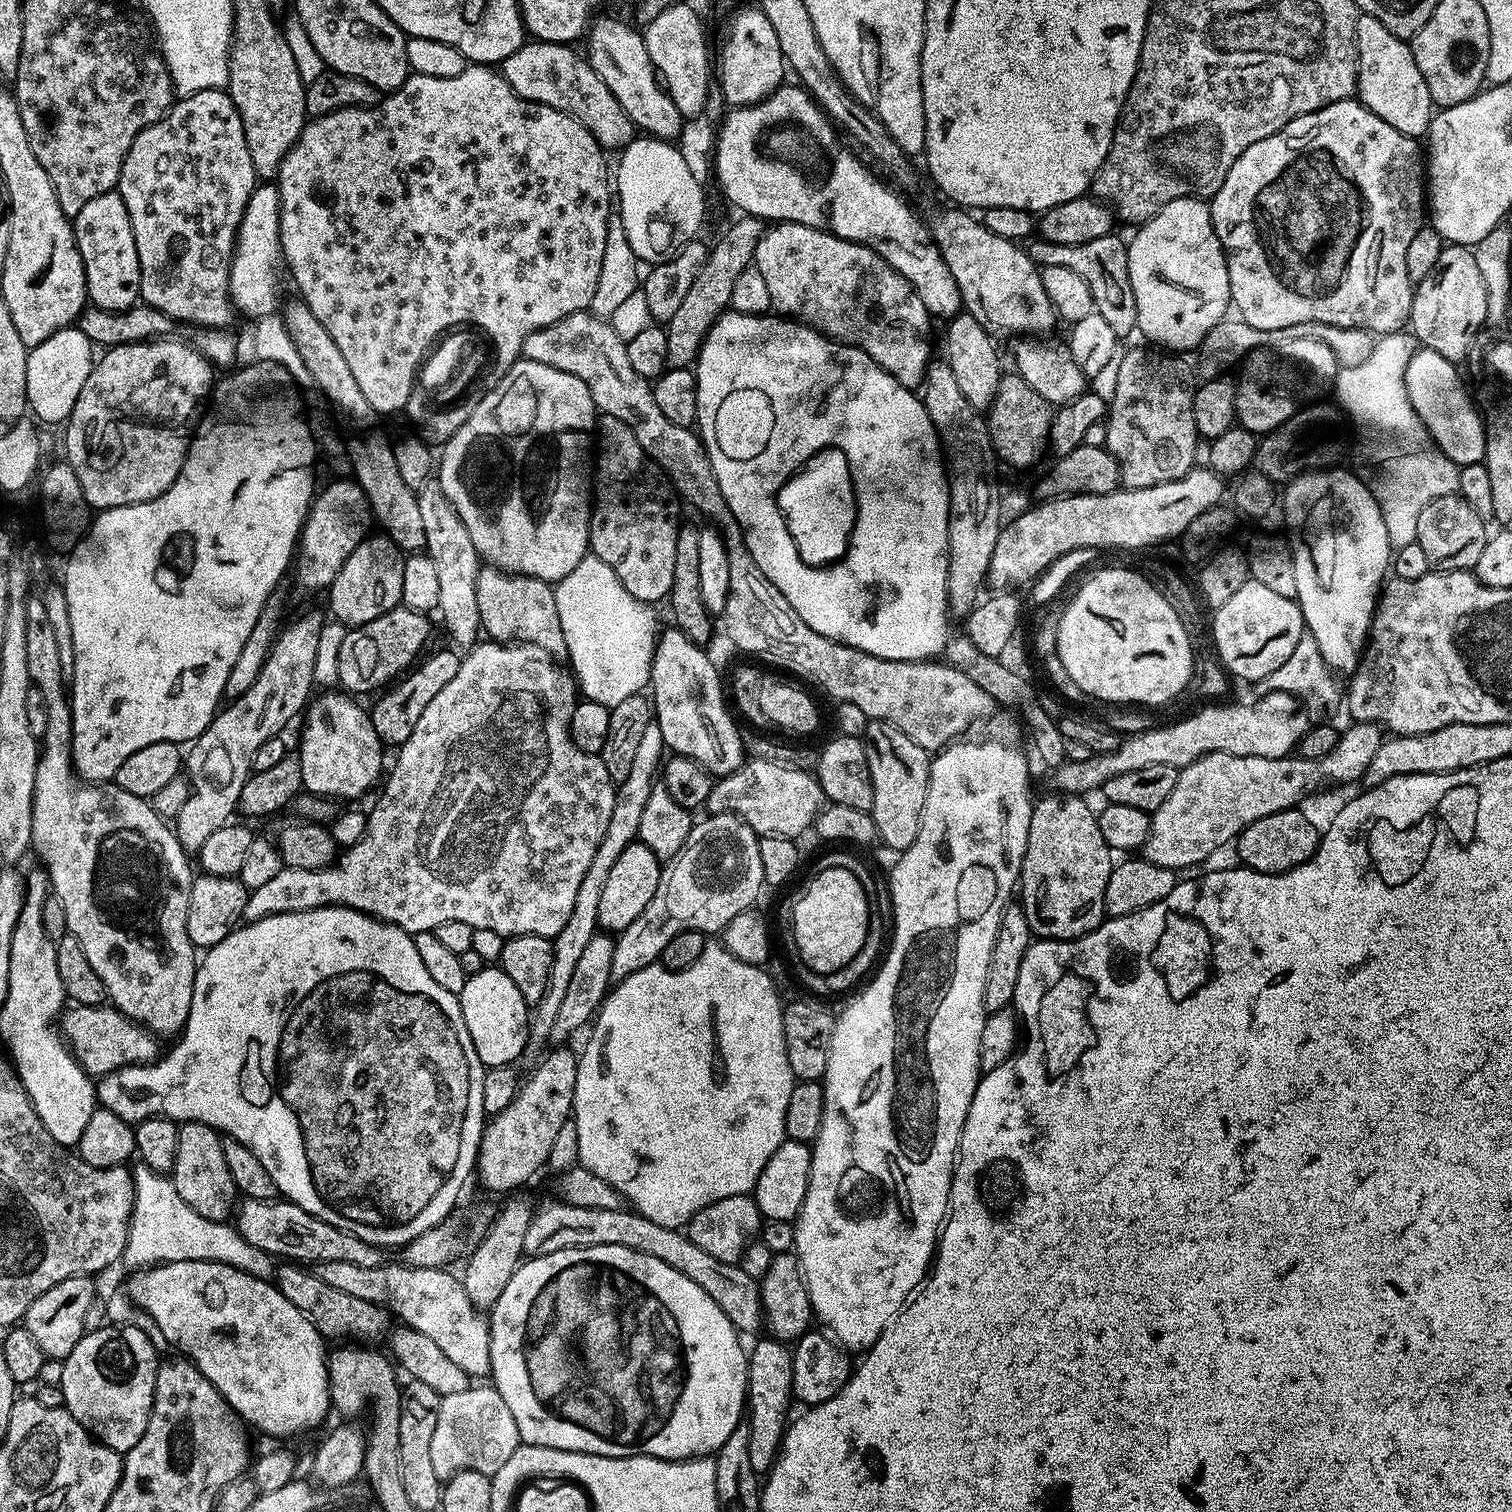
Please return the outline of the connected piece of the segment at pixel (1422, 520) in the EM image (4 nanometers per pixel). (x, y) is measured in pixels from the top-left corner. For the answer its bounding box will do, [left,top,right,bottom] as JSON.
[1416,494,1490,570]

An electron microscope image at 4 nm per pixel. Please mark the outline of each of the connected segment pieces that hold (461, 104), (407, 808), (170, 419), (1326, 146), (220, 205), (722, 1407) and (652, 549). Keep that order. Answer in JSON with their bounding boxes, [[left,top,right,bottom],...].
[[274,64,614,414],[243,642,616,938],[64,338,214,510],[1211,98,1426,336],[118,88,258,328],[490,1244,748,1460],[588,415,682,605]]

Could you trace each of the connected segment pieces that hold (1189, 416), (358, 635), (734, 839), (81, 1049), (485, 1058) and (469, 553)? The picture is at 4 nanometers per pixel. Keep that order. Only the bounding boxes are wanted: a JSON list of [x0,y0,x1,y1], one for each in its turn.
[[1104,346,1198,488],[338,606,428,693],[613,812,765,978],[62,1004,162,1078],[458,966,530,1068],[416,486,482,650]]

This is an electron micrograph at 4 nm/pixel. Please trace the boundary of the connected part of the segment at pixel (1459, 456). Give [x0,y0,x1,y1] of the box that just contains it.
[1406,347,1486,464]

